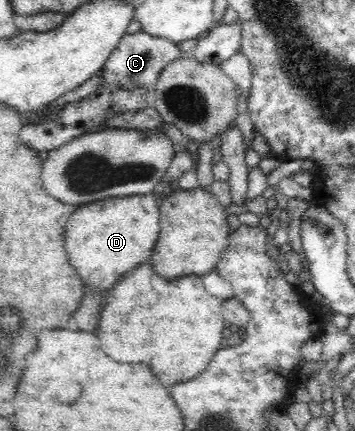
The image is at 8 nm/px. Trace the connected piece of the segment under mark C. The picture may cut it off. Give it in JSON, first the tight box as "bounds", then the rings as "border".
{"bounds":[100,30,182,89],"border":[[[140,30],[132,34],[124,34],[116,49],[112,50],[108,61],[104,63],[101,73],[100,86],[120,86],[121,89],[152,89],[162,69],[168,63],[182,56],[177,43],[154,37]]]}

